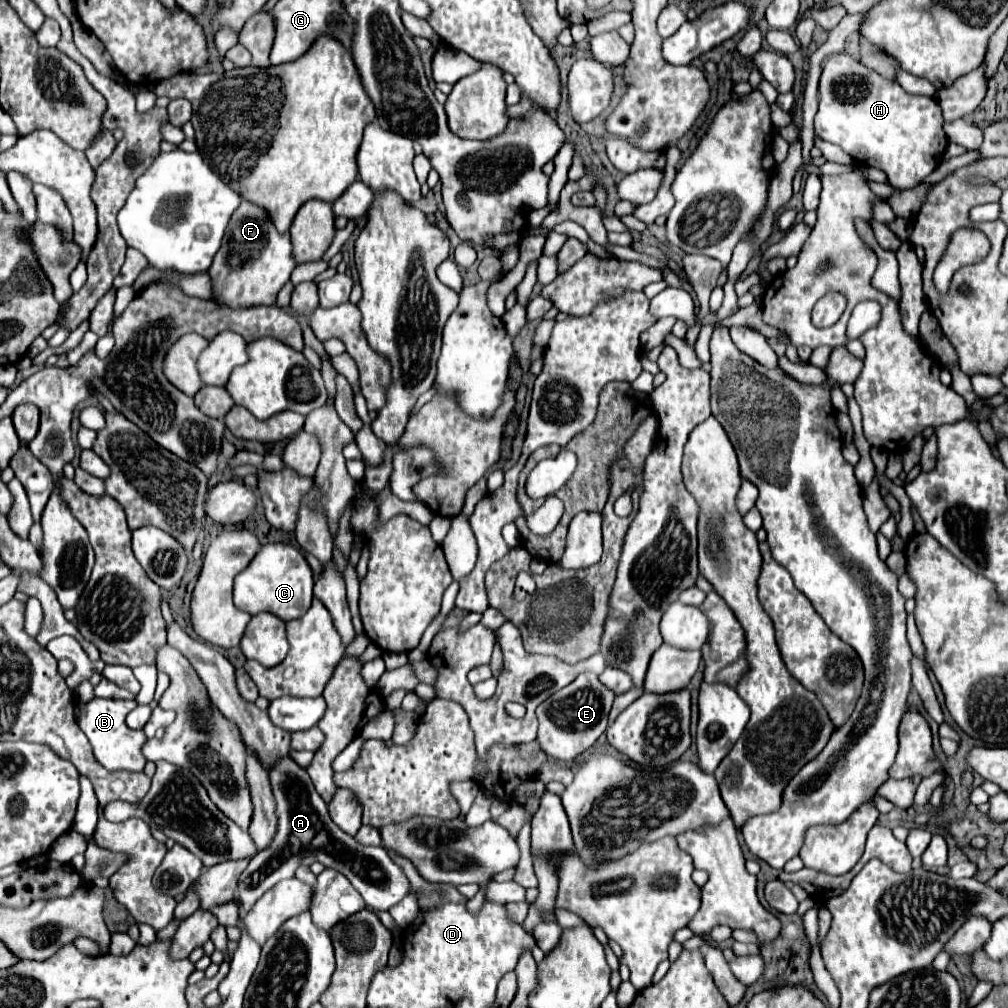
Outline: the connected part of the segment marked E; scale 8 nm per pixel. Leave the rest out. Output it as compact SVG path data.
M581 673L573 683L547 697L535 711L539 721L537 743L539 747L559 761L573 761L587 751L607 729L607 717L615 695L607 689L597 675Z

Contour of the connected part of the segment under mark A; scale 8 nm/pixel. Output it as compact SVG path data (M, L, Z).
M289 755L269 771L269 779L277 803L279 829L273 843L265 851L257 853L239 877L237 899L241 901L243 911L249 911L253 903L279 881L295 877L299 865L311 865L313 861L339 869L361 893L367 907L375 911L389 911L409 893L409 879L405 877L403 869L385 853L383 847L363 847L331 821L327 803L315 791L311 777L305 769L297 767Z

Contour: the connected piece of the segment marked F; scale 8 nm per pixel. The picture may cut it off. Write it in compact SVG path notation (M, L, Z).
M241 201L239 209L229 221L223 245L209 269L213 281L213 301L231 305L231 309L247 309L249 305L273 305L277 293L289 281L293 269L295 261L291 257L289 233L281 235L261 207L249 201Z

